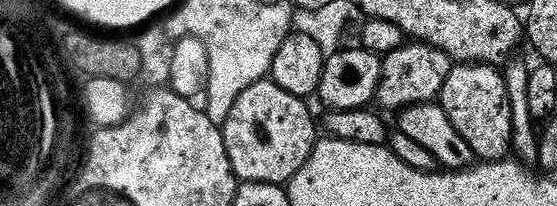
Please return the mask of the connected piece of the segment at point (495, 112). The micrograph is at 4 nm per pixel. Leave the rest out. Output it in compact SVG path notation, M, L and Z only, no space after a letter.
M493 65L454 66L439 96L440 106L445 108L455 129L481 161L501 161L514 150L509 85L506 76L497 71L500 70Z

